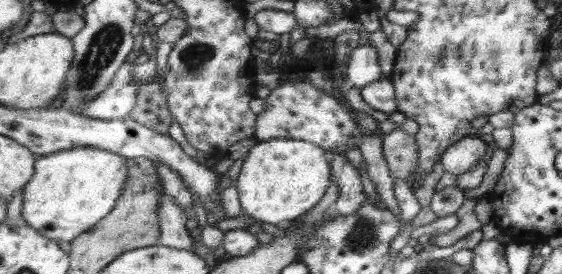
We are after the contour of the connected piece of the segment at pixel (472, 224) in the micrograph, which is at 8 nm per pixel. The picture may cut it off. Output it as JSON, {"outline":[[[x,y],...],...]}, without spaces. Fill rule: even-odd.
{"outline":[[[467,198],[466,201],[463,202],[463,206],[456,212],[457,218],[459,219],[457,226],[455,226],[453,230],[449,230],[447,234],[432,236],[430,242],[439,247],[448,247],[473,231],[481,229],[483,224],[473,212],[477,201],[479,201],[479,198]]]}

